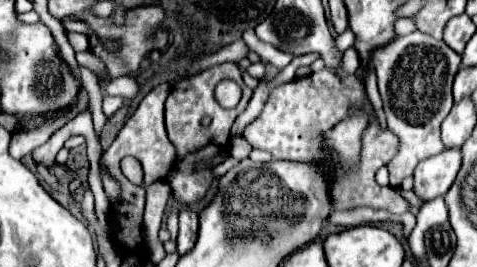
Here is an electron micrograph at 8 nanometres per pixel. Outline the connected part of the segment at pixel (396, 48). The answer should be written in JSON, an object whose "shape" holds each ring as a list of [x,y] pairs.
{"shape":[[[417,30],[407,36],[397,36],[383,48],[375,48],[371,52],[371,62],[377,70],[377,82],[389,130],[395,132],[401,142],[397,156],[387,164],[391,186],[397,188],[401,186],[403,178],[413,176],[415,166],[423,158],[435,156],[445,148],[439,126],[453,106],[451,84],[461,66],[461,56],[443,40],[435,40]]]}

